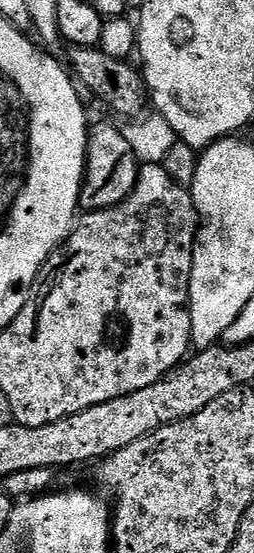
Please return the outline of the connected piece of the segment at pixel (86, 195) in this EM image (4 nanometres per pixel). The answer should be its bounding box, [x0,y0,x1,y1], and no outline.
[79,121,140,211]

